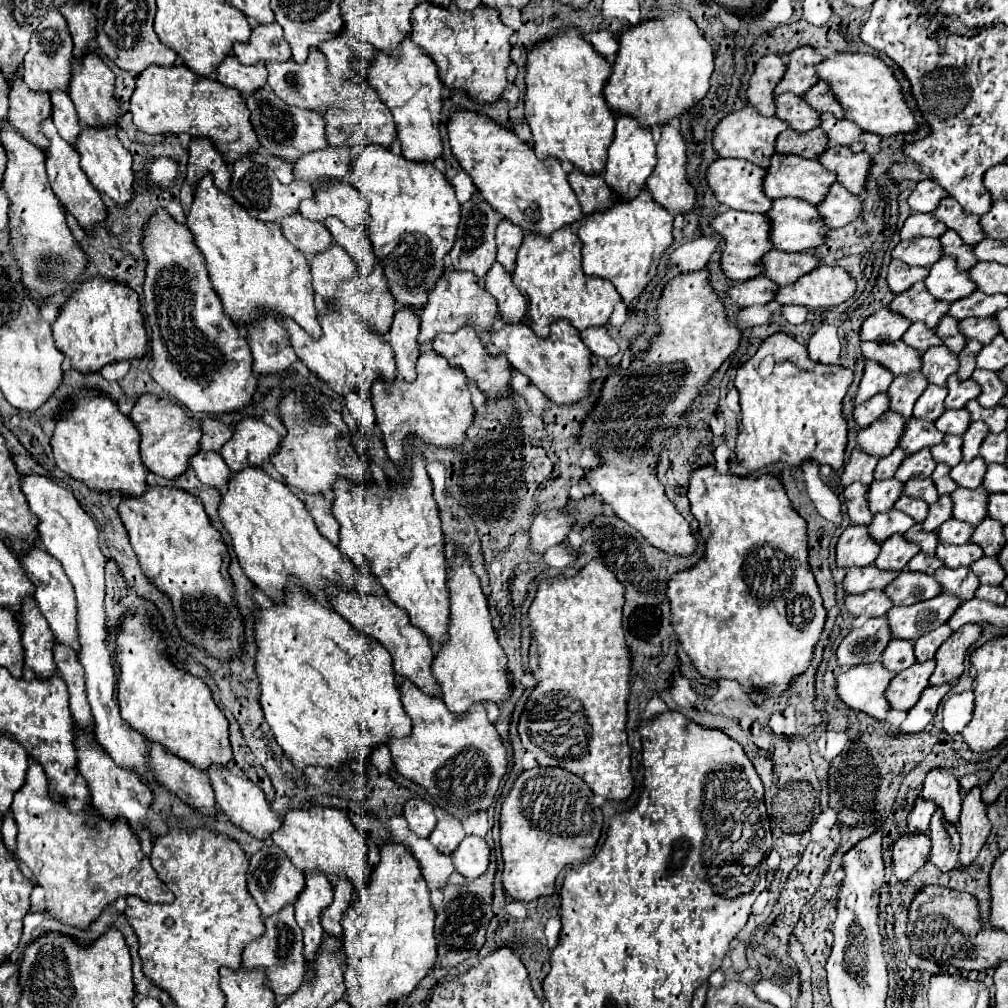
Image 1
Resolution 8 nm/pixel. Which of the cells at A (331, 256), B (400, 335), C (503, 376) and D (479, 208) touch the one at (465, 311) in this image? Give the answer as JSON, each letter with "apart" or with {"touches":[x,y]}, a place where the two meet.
{"A":"apart","B":{"touches":[419,329]},"C":{"touches":[454,331]},"D":{"touches":[466,269]}}

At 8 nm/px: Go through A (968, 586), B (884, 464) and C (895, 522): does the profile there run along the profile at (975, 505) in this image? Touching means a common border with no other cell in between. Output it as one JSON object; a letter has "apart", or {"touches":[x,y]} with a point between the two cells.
{"A":"apart","B":"apart","C":"apart"}

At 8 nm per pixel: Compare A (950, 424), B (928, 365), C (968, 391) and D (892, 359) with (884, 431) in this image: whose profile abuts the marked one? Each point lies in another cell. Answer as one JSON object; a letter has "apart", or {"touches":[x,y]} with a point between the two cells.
{"A":"apart","B":"apart","C":"apart","D":"apart"}

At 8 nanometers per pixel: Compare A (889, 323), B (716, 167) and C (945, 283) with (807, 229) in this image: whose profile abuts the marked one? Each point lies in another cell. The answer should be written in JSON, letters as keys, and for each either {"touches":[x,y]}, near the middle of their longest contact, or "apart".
{"A":"apart","B":{"touches":[770,208]},"C":"apart"}

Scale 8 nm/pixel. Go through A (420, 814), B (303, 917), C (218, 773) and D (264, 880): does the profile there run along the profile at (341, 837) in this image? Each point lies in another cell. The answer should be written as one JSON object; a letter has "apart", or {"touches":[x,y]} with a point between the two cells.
{"A":"apart","B":{"touches":[319,872]},"C":{"touches":[276,829]},"D":{"touches":[287,856]}}

